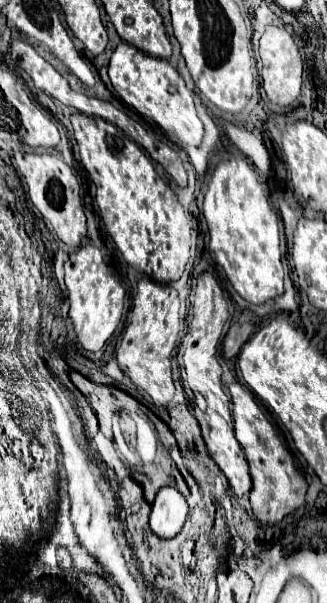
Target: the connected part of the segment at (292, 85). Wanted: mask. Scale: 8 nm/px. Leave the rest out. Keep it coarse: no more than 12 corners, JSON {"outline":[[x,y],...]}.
{"outline":[[269,25],[261,79],[275,105],[291,105],[303,83],[293,35]]}

